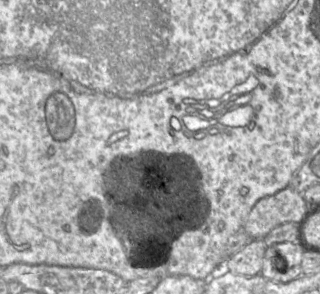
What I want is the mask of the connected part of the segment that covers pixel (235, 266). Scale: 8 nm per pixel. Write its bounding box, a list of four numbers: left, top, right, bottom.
[226,239,267,276]

